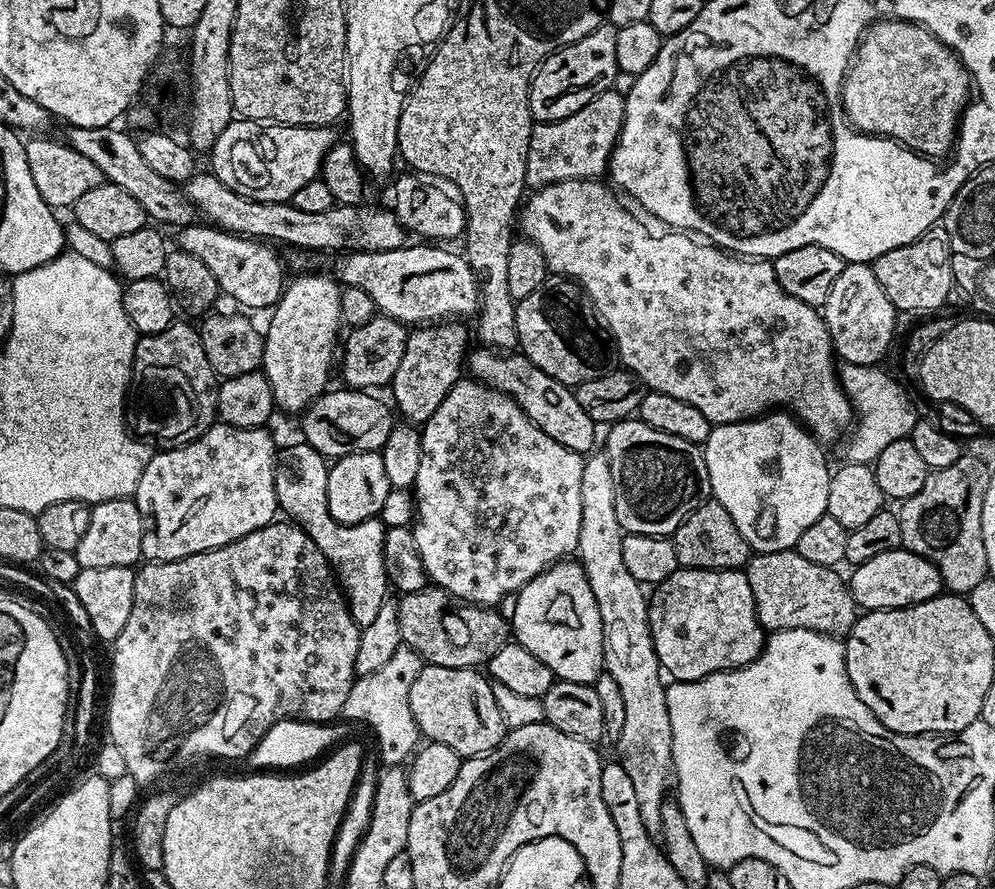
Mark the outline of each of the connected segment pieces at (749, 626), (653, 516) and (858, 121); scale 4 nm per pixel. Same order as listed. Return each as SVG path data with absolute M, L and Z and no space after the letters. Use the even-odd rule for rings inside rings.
M677 568L674 574L670 574L670 578L666 578L651 589L648 596L648 621L652 631L654 650L660 659L660 667L667 675L668 672L672 675L673 681L701 680L715 672L727 672L729 668L741 668L744 664L750 663L764 649L766 643L766 630L758 622L756 603L754 602L754 594L750 590L748 573L739 568Z
M639 418L615 421L607 432L606 455L610 462L610 474L614 474L614 510L621 528L625 533L671 537L692 509L709 499L712 491L701 445L686 442L686 438L674 438L674 434L662 434L662 430L646 426Z
M877 20L861 36L860 45L856 47L856 54L844 75L844 114L848 117L848 123L858 132L895 140L897 145L919 152L921 156L947 157L956 142L960 117L970 103L968 91L971 93L973 88L968 68L952 49L930 34L930 30L909 20Z

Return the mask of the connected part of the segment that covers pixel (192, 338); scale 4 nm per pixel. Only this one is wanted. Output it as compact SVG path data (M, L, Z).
M180 323L166 326L162 334L140 336L132 359L131 383L140 389L130 400L131 431L152 442L168 440L164 442L172 446L198 438L218 420L216 371L206 362L199 331Z

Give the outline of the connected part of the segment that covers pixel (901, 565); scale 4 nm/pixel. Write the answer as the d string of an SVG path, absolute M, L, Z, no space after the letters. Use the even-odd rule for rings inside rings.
M903 546L886 550L886 554L878 554L870 558L870 562L857 564L851 571L852 576L847 577L848 588L857 605L864 610L908 608L912 604L921 604L941 595L944 588L936 567L926 558L908 551Z

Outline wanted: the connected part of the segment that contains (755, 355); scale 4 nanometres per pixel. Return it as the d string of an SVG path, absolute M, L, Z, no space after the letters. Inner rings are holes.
M600 178L590 180L567 180L545 184L537 188L523 201L522 211L518 216L518 228L522 231L523 239L532 240L540 249L548 263L549 273L563 274L571 278L588 293L589 300L596 307L605 329L614 341L615 351L625 369L640 379L645 389L662 394L670 394L670 398L682 398L682 402L690 402L694 410L706 414L706 418L714 426L717 424L733 424L739 420L750 420L753 416L761 415L769 409L784 409L793 413L797 420L821 442L841 439L842 433L853 423L854 413L844 388L840 385L838 375L838 360L834 355L832 339L823 315L817 309L811 308L806 302L798 302L776 281L772 260L768 258L749 258L725 252L711 242L705 242L695 235L683 230L664 230L661 236L655 236L622 201L615 187L609 186Z

